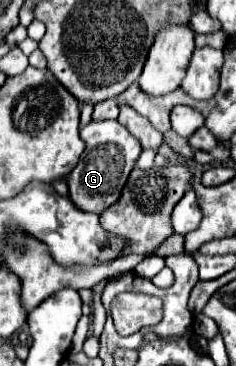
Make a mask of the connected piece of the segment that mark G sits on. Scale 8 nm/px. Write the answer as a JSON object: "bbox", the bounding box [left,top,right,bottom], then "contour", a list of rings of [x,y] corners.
{"bbox":[66,119,142,215],"contour":[[[114,119],[92,121],[86,127],[82,127],[80,135],[86,143],[86,149],[80,155],[78,165],[66,177],[70,189],[70,201],[74,201],[74,205],[82,211],[100,215],[102,211],[106,211],[106,207],[118,201],[142,147],[138,147],[138,139],[134,139],[134,135],[130,135],[130,131],[126,131],[126,127],[122,127]]]}

